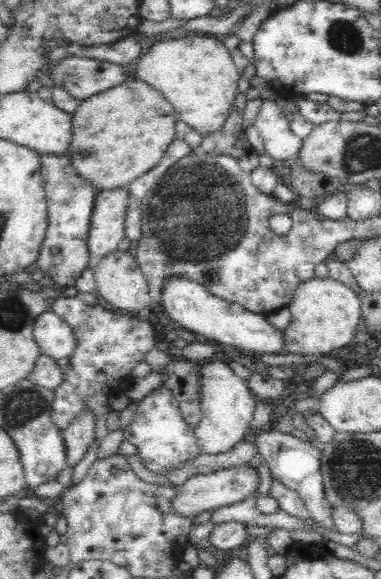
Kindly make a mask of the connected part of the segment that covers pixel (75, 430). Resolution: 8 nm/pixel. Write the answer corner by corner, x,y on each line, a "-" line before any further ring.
84,407
76,419
67,425
61,433
65,443
65,458
67,467
74,467
87,454
95,439
94,430
96,418
90,408

